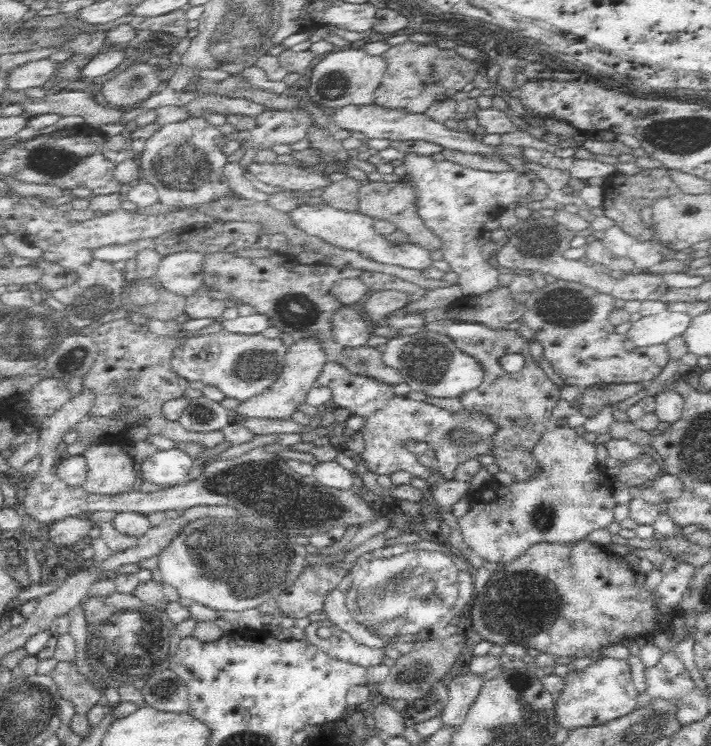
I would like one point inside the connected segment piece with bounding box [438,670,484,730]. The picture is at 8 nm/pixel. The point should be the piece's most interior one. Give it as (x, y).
(464, 689)

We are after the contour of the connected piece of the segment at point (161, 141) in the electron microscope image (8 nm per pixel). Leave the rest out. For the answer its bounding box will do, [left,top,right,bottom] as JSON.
[136,116,230,206]

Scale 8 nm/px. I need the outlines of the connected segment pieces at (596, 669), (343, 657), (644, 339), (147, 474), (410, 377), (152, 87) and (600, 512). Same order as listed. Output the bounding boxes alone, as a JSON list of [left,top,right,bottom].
[[557,658,640,730],[305,620,384,669],[626,310,691,348],[141,448,194,487],[380,332,482,398],[101,61,163,109],[458,426,617,566]]

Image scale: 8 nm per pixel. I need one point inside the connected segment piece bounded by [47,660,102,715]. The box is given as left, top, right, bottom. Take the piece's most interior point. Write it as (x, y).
(73, 687)

